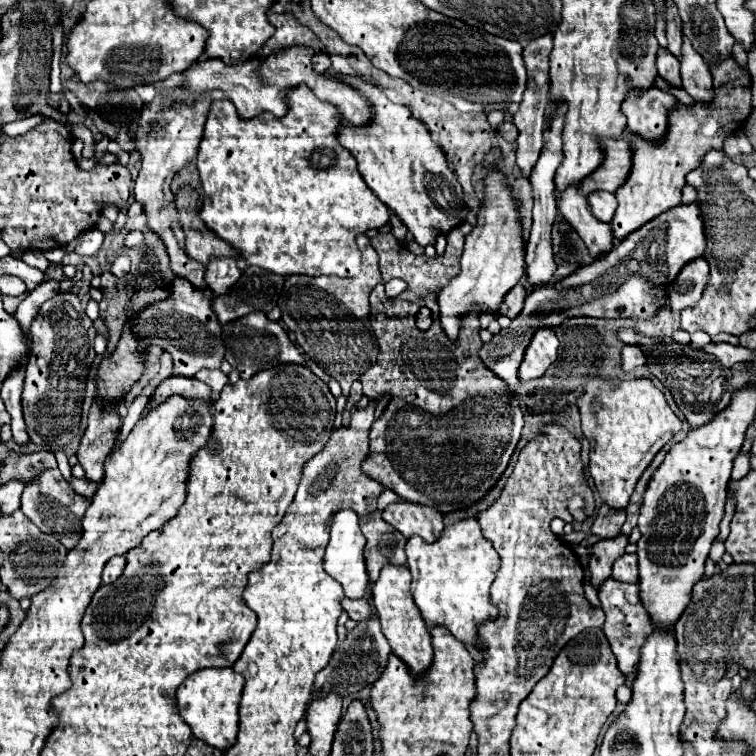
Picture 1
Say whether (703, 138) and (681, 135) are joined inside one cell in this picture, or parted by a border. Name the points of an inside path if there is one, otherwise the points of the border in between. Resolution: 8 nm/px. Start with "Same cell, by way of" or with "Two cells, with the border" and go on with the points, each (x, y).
Same cell, by way of (692, 139)

